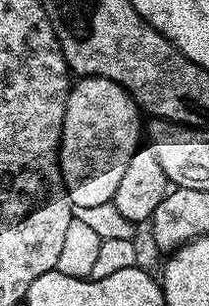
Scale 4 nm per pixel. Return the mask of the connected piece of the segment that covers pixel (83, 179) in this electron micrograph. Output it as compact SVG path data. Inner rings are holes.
M79 77L72 84L67 94L63 140L59 147L59 166L63 169L63 182L72 206L94 207L114 202L125 167L129 167L129 159L133 159L136 149L141 145L139 113L141 109L135 98L119 82L110 81L108 77Z

